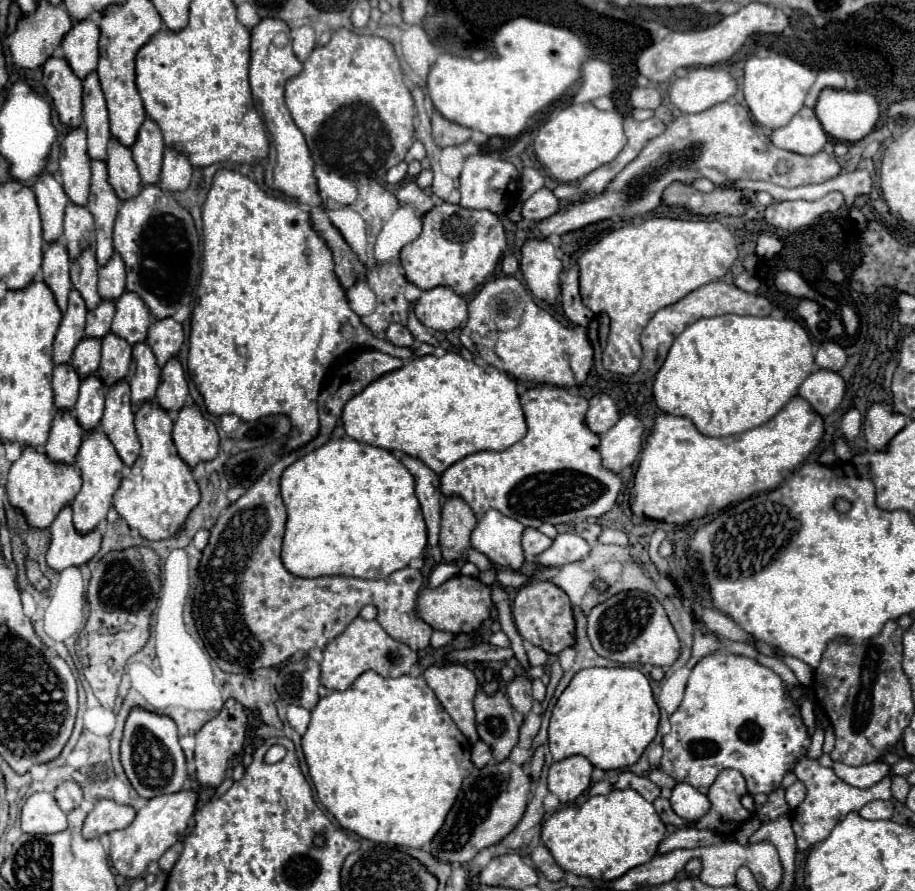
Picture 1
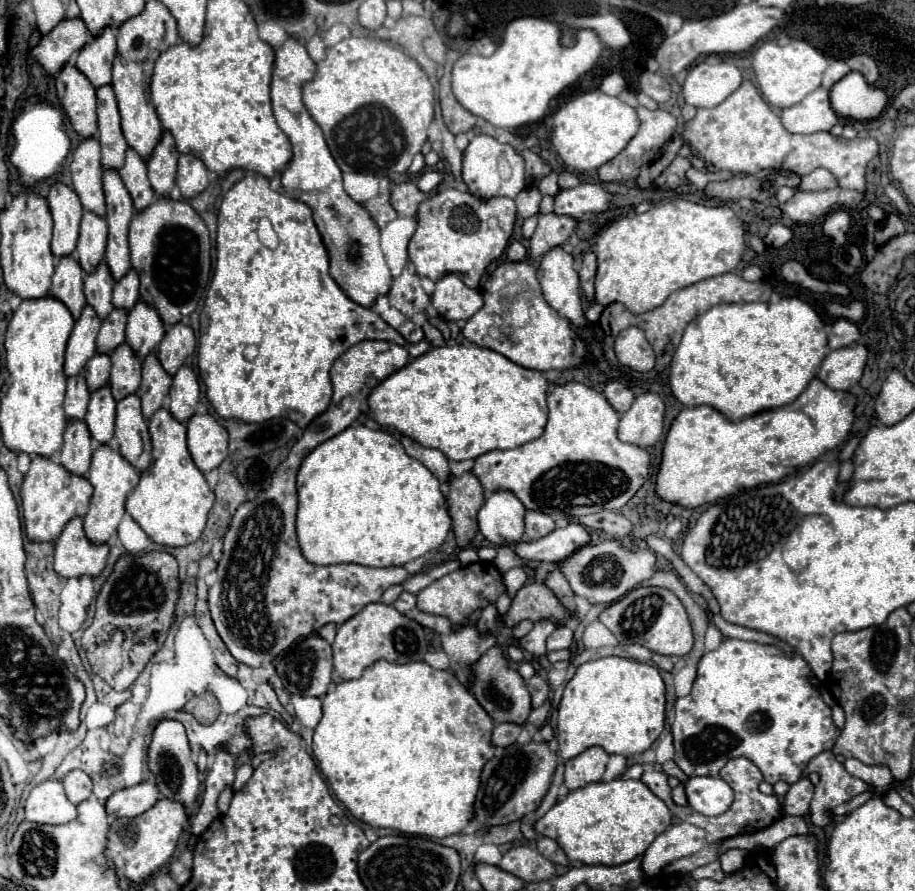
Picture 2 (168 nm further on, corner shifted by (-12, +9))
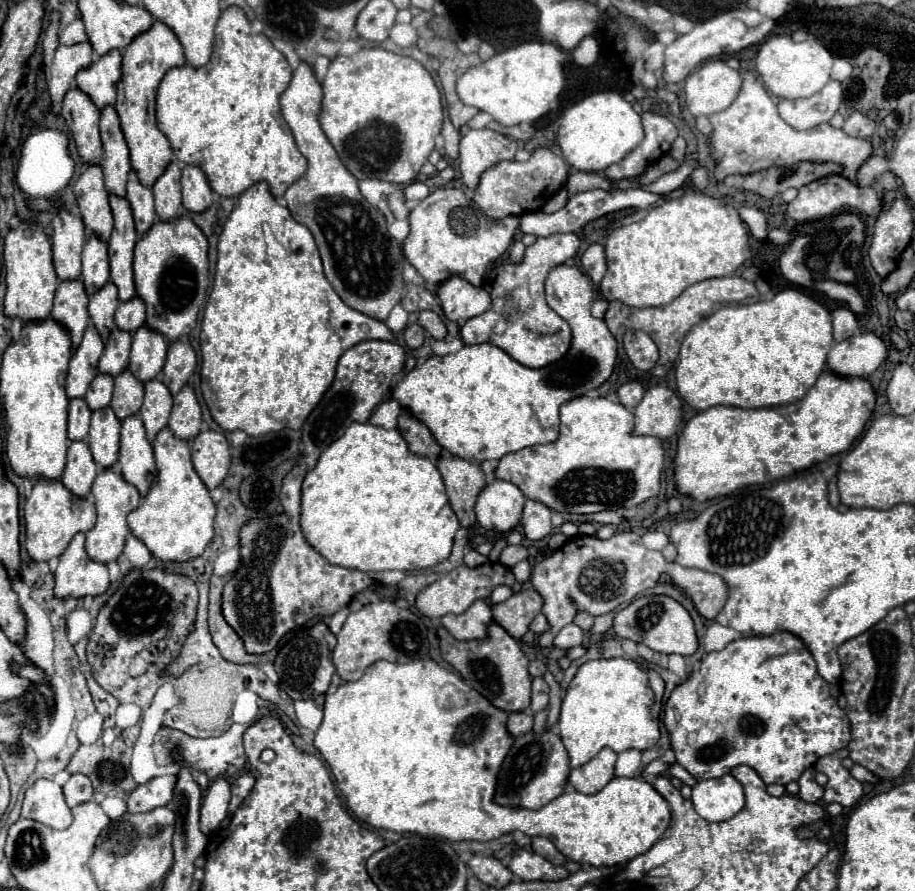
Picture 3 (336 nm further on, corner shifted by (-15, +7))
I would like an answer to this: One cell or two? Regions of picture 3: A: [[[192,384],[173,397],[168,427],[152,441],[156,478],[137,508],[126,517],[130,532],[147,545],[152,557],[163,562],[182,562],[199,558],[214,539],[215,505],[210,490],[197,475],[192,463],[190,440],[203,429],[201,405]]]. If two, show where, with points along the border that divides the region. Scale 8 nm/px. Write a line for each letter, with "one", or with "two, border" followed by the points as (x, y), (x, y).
A: two, border (167, 428), (178, 438), (189, 441)

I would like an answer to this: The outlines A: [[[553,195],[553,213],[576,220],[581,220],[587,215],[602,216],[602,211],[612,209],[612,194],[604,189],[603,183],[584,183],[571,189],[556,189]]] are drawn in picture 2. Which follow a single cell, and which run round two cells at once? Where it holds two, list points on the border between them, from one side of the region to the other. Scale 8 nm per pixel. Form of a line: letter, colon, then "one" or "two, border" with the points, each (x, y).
A: one

